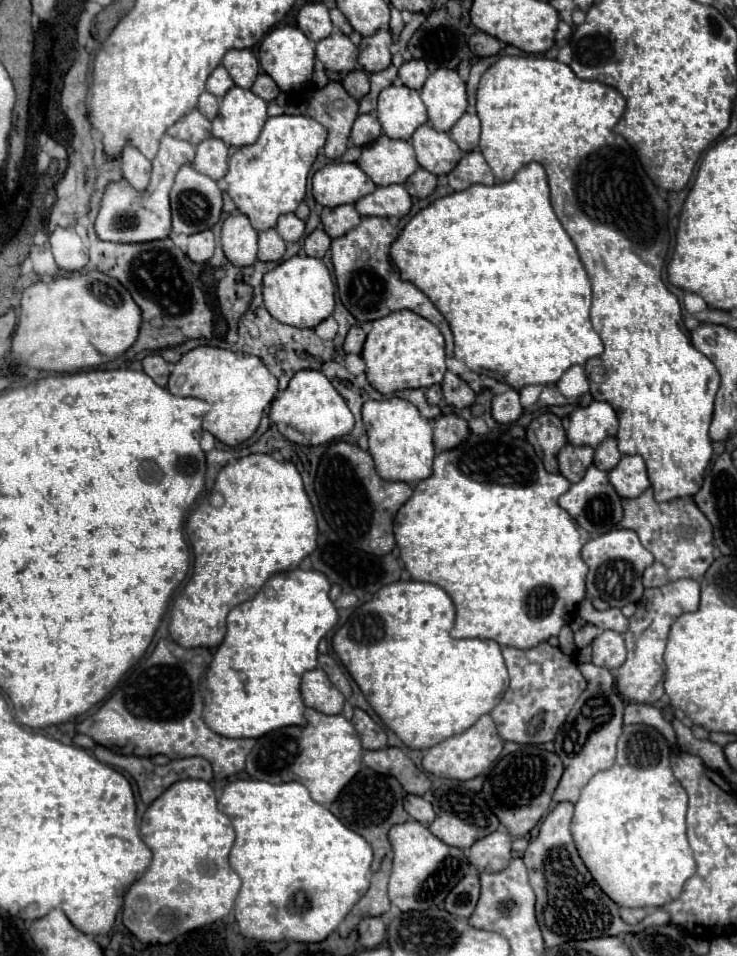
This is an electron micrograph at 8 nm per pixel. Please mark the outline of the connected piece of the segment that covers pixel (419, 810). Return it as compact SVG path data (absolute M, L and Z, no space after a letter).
M405 795L403 805L405 805L405 811L411 815L411 819L415 819L419 823L429 825L435 819L435 811L433 811L431 803L427 803L419 795Z

